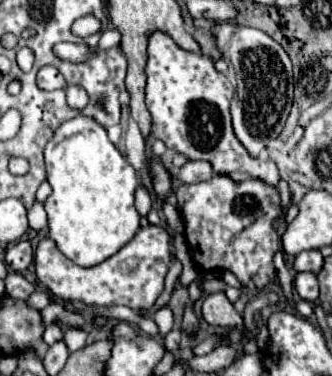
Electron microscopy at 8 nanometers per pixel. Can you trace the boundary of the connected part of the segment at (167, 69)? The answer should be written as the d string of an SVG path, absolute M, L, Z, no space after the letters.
M155 30L149 36L147 56L149 58L145 66L147 74L145 102L153 118L151 134L157 140L165 142L167 148L187 156L189 160L211 162L217 174L225 174L235 182L257 178L271 186L277 186L279 182L277 166L273 162L251 158L249 152L233 134L229 104L235 96L235 88L223 72L215 70L213 58L179 48L171 40L171 36L159 30Z

